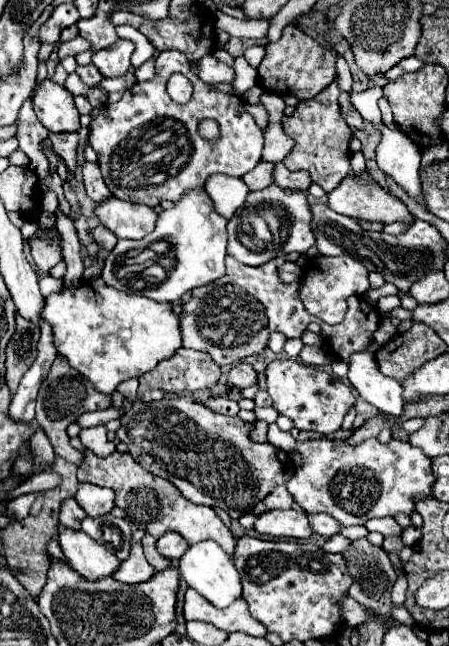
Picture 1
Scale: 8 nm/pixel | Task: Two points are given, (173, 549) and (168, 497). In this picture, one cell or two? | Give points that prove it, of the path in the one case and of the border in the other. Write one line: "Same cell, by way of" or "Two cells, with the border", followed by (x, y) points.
Two cells, with the border (157, 539), (160, 539), (166, 532), (176, 531), (178, 534), (182, 534), (191, 545)

